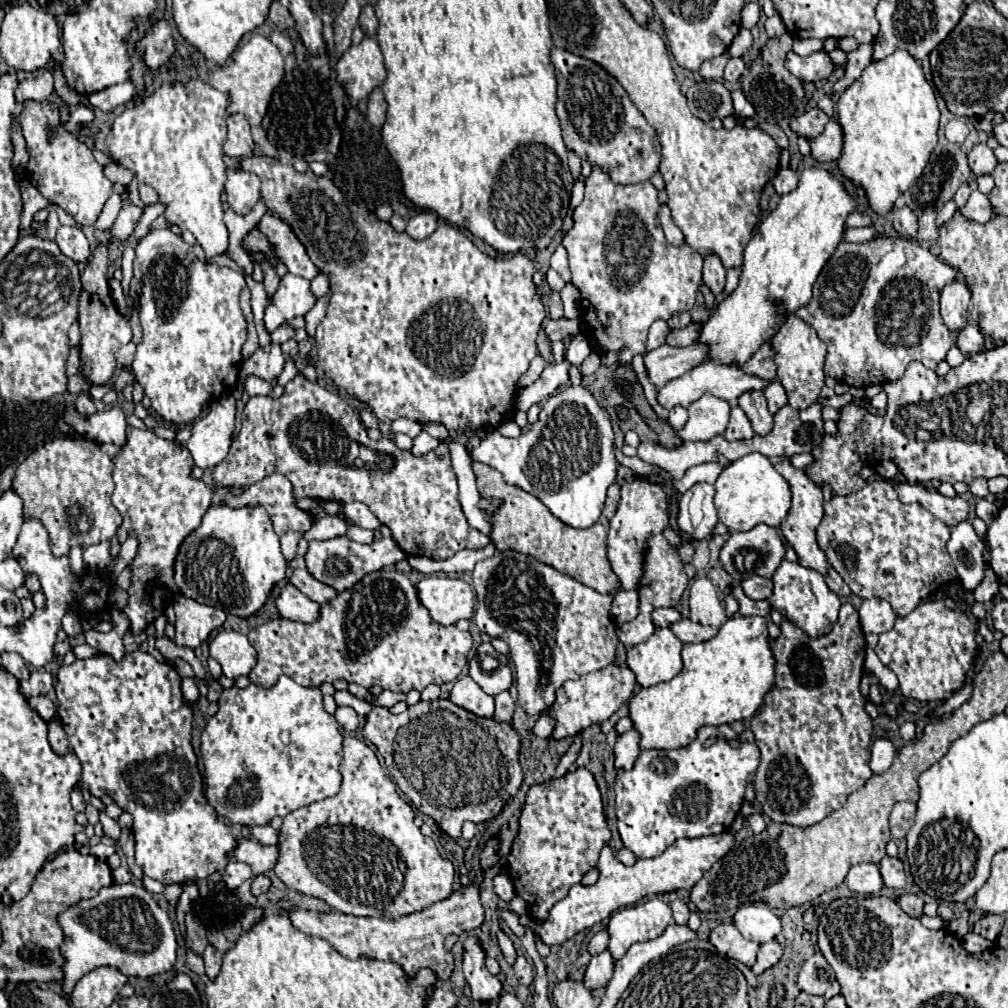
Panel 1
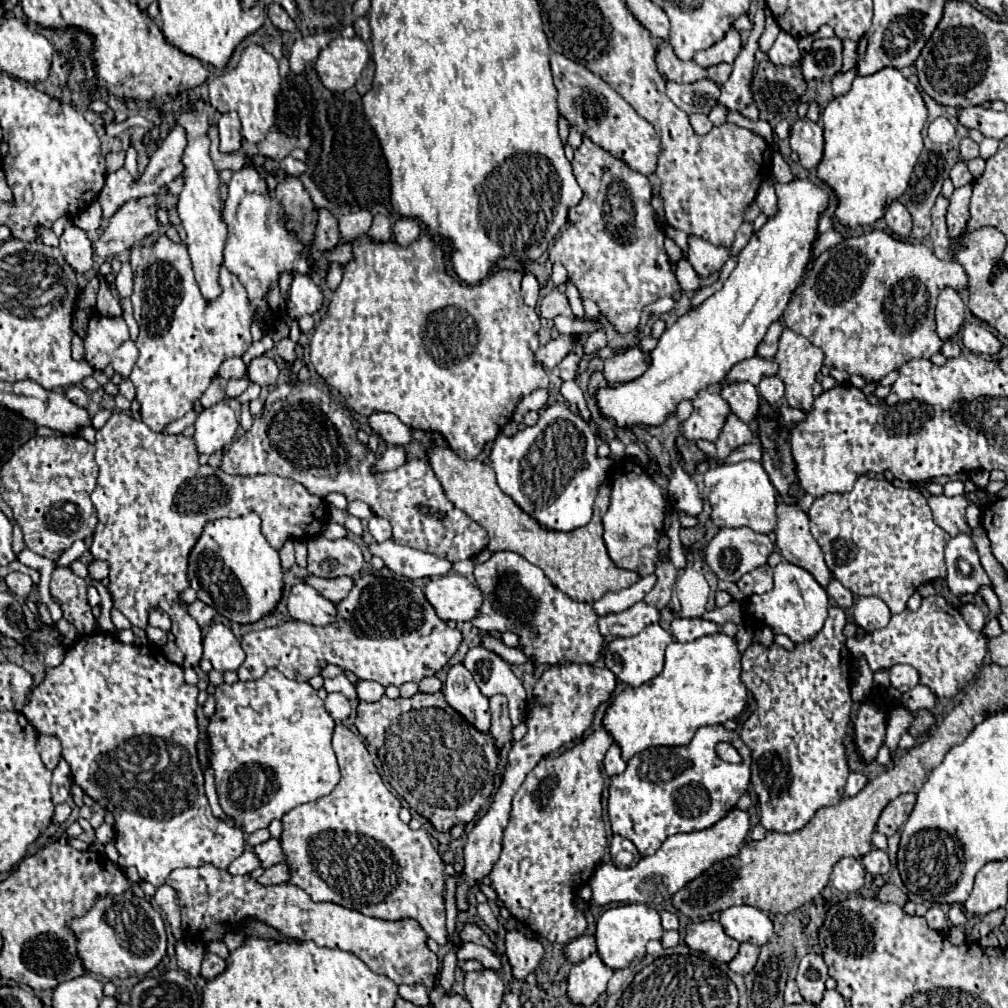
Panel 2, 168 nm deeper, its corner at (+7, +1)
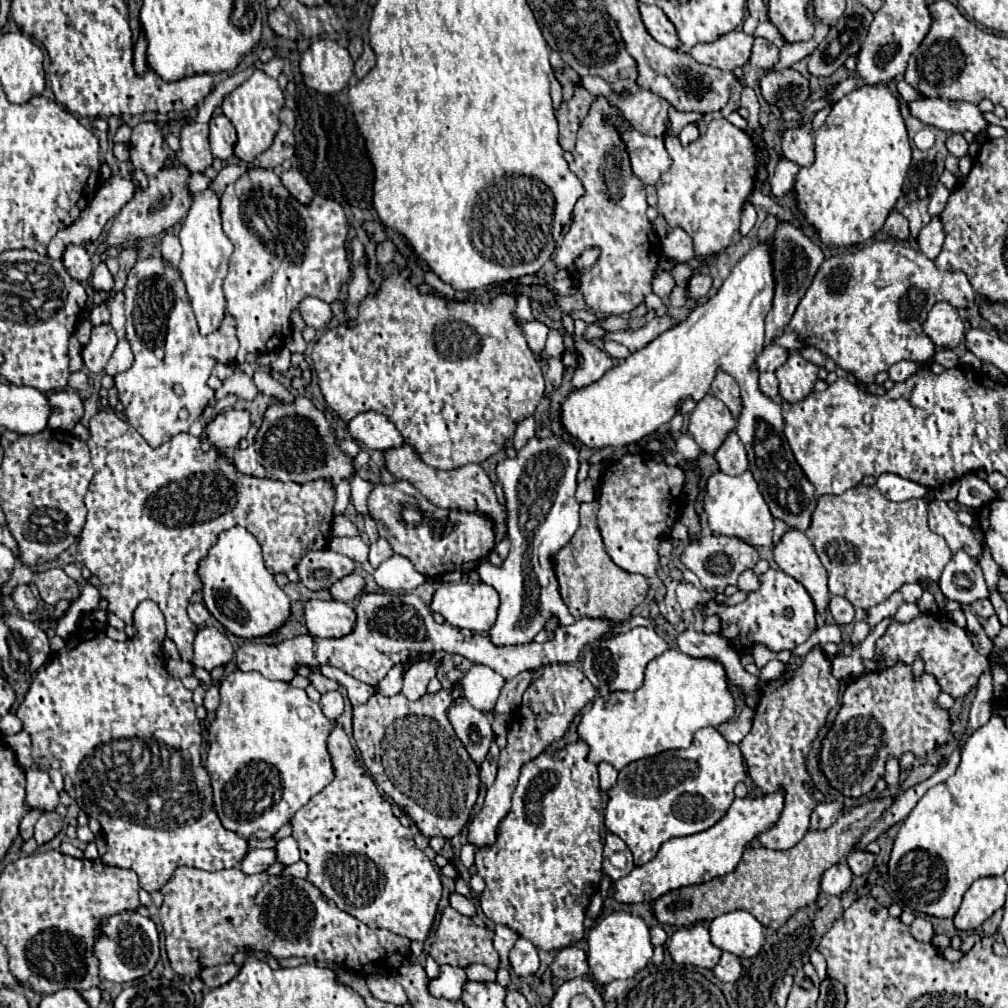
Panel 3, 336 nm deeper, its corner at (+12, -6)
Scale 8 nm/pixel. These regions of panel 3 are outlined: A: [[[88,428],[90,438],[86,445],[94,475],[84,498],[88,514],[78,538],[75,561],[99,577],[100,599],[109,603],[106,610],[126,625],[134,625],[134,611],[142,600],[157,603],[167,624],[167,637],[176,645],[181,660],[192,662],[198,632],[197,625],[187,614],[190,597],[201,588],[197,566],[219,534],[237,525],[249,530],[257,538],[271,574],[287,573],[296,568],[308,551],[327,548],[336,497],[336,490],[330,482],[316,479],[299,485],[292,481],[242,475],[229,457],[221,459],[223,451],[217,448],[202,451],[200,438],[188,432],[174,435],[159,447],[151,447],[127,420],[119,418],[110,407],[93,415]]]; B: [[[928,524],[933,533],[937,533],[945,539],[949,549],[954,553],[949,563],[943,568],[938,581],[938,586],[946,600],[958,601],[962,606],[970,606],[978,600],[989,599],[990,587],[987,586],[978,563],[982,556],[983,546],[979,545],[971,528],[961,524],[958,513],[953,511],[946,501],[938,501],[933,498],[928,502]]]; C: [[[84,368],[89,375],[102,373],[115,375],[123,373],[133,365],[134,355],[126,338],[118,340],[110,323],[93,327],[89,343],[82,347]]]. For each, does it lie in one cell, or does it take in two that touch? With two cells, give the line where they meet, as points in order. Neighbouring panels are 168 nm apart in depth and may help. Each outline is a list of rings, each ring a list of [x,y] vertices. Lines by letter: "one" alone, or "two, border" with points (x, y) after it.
A: one
B: two, border (954, 554), (957, 550), (961, 549), (978, 559)
C: two, border (118, 340), (103, 367), (104, 370)

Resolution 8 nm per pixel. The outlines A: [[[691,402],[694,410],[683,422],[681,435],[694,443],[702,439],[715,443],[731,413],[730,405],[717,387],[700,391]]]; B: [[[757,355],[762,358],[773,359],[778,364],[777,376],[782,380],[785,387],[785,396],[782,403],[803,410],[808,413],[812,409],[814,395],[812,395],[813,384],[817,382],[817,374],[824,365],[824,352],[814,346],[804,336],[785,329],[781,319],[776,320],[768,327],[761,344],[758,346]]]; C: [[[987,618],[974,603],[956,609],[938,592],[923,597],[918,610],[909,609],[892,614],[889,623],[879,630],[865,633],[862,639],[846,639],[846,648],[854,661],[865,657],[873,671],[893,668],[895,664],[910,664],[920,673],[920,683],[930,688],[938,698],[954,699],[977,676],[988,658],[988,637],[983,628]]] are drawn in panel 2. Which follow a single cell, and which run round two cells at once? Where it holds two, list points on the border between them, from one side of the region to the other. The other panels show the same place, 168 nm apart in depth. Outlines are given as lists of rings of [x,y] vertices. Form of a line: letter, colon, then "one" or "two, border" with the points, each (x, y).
A: one
B: two, border (785, 329), (780, 334), (777, 349), (772, 356), (773, 358)
C: two, border (959, 609), (961, 617), (973, 629), (982, 631)

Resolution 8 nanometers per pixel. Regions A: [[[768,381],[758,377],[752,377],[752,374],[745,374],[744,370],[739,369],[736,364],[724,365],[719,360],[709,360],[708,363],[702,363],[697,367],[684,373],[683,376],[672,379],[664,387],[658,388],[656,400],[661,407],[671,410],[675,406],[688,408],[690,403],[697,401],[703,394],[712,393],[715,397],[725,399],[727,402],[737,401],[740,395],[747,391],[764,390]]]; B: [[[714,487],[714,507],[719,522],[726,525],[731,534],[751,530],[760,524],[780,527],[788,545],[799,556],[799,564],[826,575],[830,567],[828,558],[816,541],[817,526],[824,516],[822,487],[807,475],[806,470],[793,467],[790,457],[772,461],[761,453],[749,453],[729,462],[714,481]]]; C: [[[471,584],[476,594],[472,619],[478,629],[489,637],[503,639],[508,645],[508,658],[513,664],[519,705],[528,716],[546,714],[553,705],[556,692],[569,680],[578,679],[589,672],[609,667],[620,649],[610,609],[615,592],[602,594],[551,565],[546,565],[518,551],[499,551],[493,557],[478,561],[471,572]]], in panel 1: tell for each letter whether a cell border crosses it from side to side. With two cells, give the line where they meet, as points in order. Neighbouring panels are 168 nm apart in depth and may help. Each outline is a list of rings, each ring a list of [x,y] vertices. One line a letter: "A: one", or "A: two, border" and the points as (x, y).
A: one
B: two, border (773, 461), (774, 468), (788, 483), (791, 493), (791, 504), (780, 526)
C: one

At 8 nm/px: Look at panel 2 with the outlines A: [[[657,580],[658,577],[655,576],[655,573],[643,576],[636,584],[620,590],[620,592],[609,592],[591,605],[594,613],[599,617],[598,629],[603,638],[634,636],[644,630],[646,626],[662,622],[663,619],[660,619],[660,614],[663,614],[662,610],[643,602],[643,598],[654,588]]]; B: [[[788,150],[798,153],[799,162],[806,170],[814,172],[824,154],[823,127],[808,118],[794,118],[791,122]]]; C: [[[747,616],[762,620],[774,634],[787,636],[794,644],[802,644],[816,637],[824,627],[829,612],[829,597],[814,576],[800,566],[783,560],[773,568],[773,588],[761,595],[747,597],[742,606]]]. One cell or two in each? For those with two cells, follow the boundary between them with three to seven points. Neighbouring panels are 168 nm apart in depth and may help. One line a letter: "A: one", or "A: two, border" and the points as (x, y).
A: two, border (642, 601), (636, 601), (621, 611), (609, 612), (598, 616)
B: one
C: one

